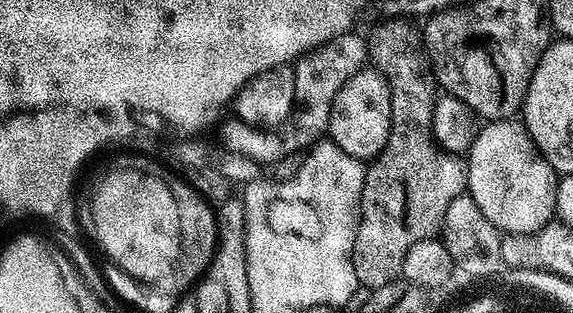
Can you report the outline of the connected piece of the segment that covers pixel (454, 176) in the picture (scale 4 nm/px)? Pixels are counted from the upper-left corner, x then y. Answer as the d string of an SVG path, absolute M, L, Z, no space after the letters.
M388 17L383 20L372 31L372 36L367 36L368 57L371 66L386 77L390 85L390 137L386 137L386 145L379 151L375 159L367 164L364 173L364 184L360 194L360 209L358 212L358 222L356 225L356 236L354 237L354 249L352 250L352 264L356 274L357 284L361 287L371 287L373 289L384 287L388 283L397 282L401 278L400 270L402 261L406 261L406 252L410 250L410 245L415 245L418 241L437 238L440 234L440 226L446 217L446 208L454 202L454 197L465 194L468 190L468 165L461 156L451 155L448 151L437 145L436 138L432 132L432 122L434 121L434 105L438 98L438 84L432 72L432 63L428 59L428 52L424 50L424 37L419 26L415 27L413 20L408 17Z

